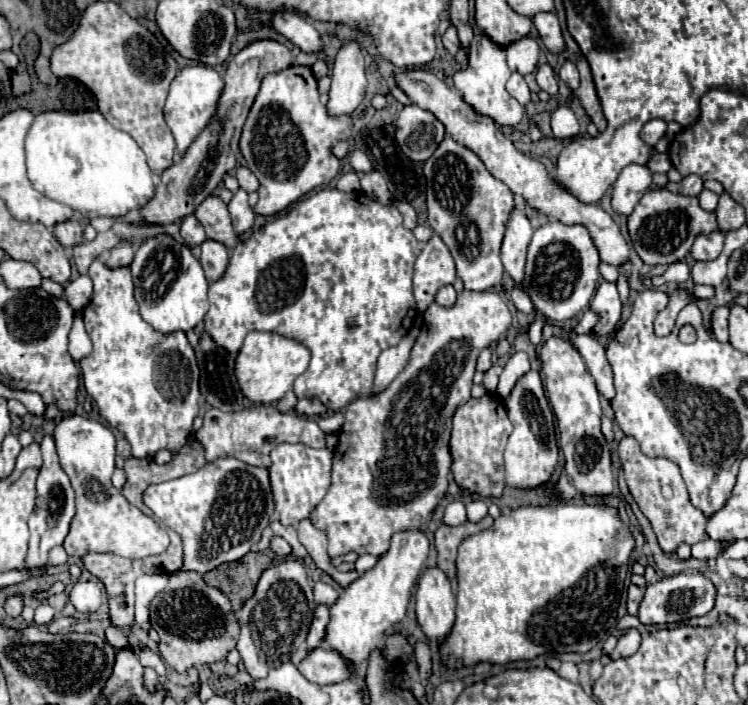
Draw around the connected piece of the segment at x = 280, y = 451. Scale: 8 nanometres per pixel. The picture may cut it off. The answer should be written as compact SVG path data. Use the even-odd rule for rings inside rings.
M279 444L271 450L269 480L273 490L275 510L281 516L281 524L297 526L301 520L309 518L319 500L323 500L331 484L331 450L315 450L305 444Z

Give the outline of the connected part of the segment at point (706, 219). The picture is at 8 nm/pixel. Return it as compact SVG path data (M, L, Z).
M649 188L627 218L627 228L639 258L645 264L655 266L683 260L699 234L711 234L717 230L717 220L715 212L703 210L693 196L673 194L667 188Z

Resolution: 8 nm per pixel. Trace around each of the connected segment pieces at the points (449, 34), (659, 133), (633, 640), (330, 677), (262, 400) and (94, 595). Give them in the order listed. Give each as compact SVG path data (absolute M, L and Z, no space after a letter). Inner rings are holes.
M449 26L449 28L445 30L445 34L441 36L441 40L443 40L443 46L445 46L451 54L457 54L457 50L459 50L459 38L457 38L457 30L455 30L453 26Z
M649 120L649 122L643 126L643 130L641 130L641 138L643 138L643 142L647 142L649 146L655 146L655 144L663 138L665 130L667 130L667 122L665 122L665 120Z
M635 628L627 630L627 632L619 638L619 642L617 642L615 650L611 652L611 658L613 658L613 660L617 660L617 658L625 658L625 656L635 654L635 652L639 650L639 642L641 642L639 632L637 632Z
M325 646L311 650L297 664L297 668L307 680L311 680L315 684L333 684L333 682L351 678L351 672L349 672L345 660L337 652L333 652Z
M249 332L235 360L235 376L243 394L255 404L271 404L293 388L293 382L309 366L309 350L275 332Z
M77 582L71 588L69 602L79 612L95 612L101 606L101 590L95 582Z

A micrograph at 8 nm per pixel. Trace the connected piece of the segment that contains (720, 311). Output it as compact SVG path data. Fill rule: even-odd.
M719 306L713 310L711 314L711 332L719 342L727 342L729 340L729 332L727 332L727 318L729 318L729 308L727 306Z

